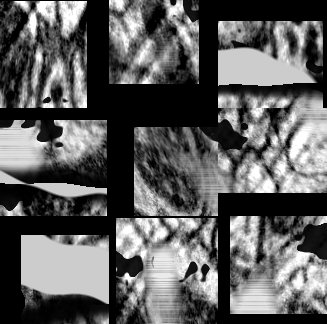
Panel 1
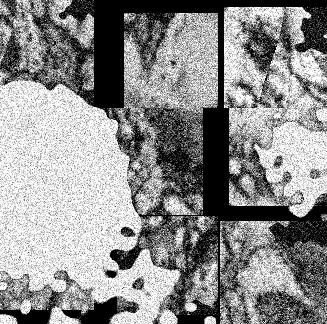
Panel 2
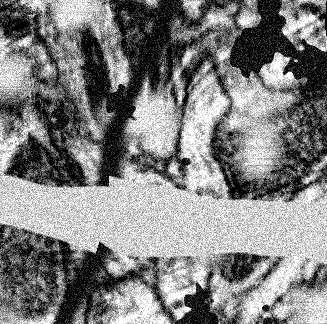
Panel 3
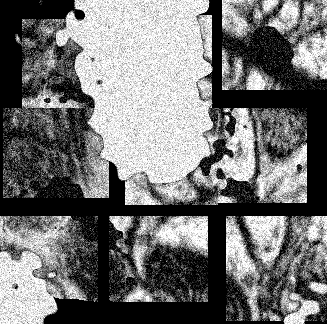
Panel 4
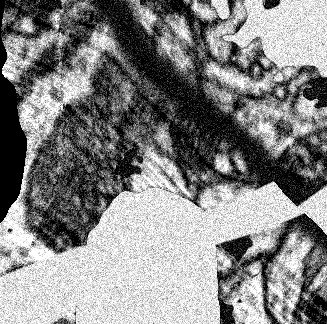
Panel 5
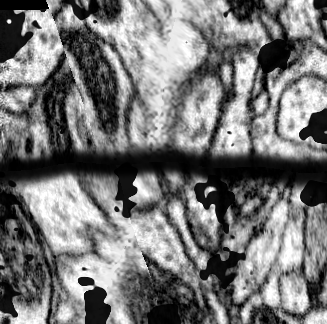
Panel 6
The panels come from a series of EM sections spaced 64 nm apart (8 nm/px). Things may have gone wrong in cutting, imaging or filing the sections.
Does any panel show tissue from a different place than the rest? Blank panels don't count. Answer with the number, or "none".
2

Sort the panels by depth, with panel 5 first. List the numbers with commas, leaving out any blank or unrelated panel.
5, 4, 3, 1, 6

